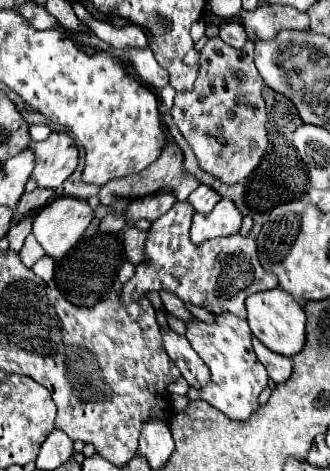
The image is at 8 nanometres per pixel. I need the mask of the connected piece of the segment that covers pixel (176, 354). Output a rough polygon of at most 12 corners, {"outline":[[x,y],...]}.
{"outline":[[163,333],[163,347],[189,385],[211,381],[187,337]]}

